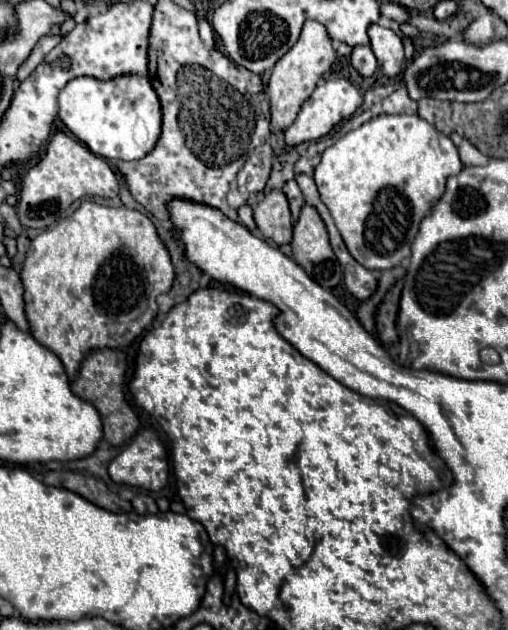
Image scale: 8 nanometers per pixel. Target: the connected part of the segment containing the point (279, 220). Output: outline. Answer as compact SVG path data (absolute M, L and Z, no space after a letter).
M273 189L265 193L263 201L255 207L253 213L255 213L257 229L265 239L275 241L277 245L291 243L293 223L291 223L287 197L281 189Z

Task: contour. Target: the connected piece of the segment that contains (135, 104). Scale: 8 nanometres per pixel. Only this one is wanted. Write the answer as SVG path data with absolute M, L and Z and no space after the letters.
M117 75L107 81L75 77L59 93L59 117L75 137L103 159L141 159L161 135L161 103L145 75Z

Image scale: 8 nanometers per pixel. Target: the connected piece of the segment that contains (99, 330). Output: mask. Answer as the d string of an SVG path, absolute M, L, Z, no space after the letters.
M83 201L73 215L59 221L55 227L45 229L31 241L21 279L25 285L25 313L31 325L31 335L61 359L69 379L73 379L83 357L91 349L127 347L153 323L159 311L157 297L173 287L175 267L153 221L145 213Z

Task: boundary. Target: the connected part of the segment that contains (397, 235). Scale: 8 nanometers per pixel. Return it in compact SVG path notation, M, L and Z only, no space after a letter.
M381 113L361 127L345 133L335 145L331 145L321 163L315 169L315 183L321 193L321 201L329 207L331 217L357 263L367 269L393 269L411 255L411 243L419 231L419 223L431 215L431 207L441 199L445 191L445 179L457 175L463 169L457 147L453 141L435 129L435 125L421 119L417 113Z

